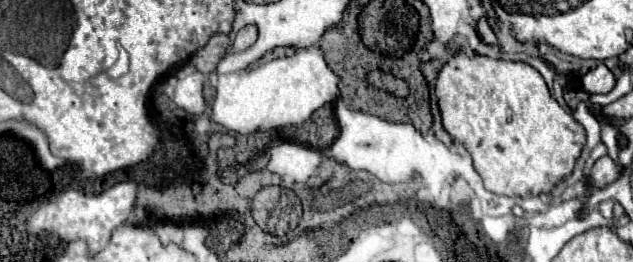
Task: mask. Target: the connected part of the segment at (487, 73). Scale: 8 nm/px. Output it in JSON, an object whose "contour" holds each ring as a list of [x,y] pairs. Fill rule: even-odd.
{"contour":[[[458,53],[438,73],[436,97],[442,125],[452,139],[460,141],[472,155],[474,169],[490,193],[506,197],[538,197],[550,193],[562,179],[570,177],[586,143],[586,131],[548,91],[542,75],[528,63],[492,57],[466,57]]]}

